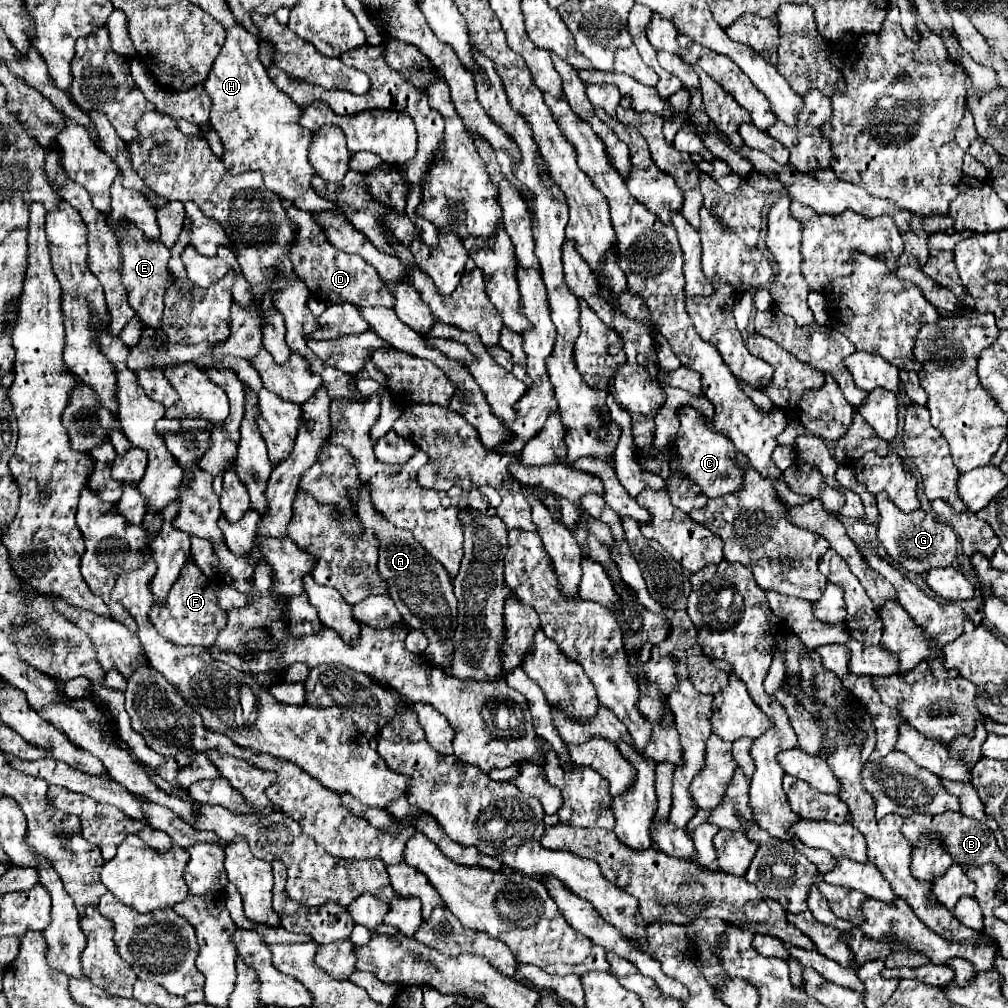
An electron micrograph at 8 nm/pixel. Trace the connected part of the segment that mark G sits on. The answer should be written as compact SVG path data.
M884 492L876 494L876 500L878 500L878 512L880 512L878 540L894 562L898 562L904 570L916 572L916 574L926 574L932 568L952 566L956 558L958 538L948 524L938 522L930 512L924 512L924 510L914 510L906 514L898 510L888 500L888 496L884 496Z

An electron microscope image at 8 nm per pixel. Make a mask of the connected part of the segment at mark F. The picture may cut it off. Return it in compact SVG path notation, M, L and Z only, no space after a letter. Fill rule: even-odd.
M186 560L180 578L168 592L164 604L154 604L150 610L150 620L156 626L156 630L172 640L174 644L192 644L192 646L212 646L216 642L216 636L224 630L228 612L220 608L218 596L216 596L216 584L202 574L202 570L196 566L196 562Z

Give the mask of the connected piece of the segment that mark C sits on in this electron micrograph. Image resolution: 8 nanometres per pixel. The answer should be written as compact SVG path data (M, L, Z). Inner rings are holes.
M684 406L678 410L678 418L680 418L680 430L676 434L676 452L680 456L682 470L702 488L702 492L708 498L736 492L742 482L742 470L736 466L736 460L746 462L744 456L736 452L734 444L726 436L710 430L706 416L700 414L698 410Z

